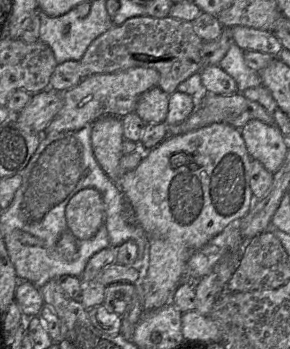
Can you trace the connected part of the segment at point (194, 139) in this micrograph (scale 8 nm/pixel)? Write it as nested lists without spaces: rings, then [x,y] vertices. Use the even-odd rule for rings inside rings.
[[[102,116],[92,123],[91,145],[93,154],[107,176],[120,188],[135,213],[136,223],[145,231],[149,242],[150,262],[142,282],[143,311],[173,304],[173,295],[185,279],[186,263],[190,257],[211,239],[221,233],[232,221],[241,220],[250,210],[254,196],[250,188],[251,160],[240,129],[218,122],[179,135],[168,135],[156,147],[144,151],[139,165],[123,172],[119,162],[124,140],[122,119],[117,116]],[[178,152],[192,156],[192,161],[173,168],[170,157]]]

